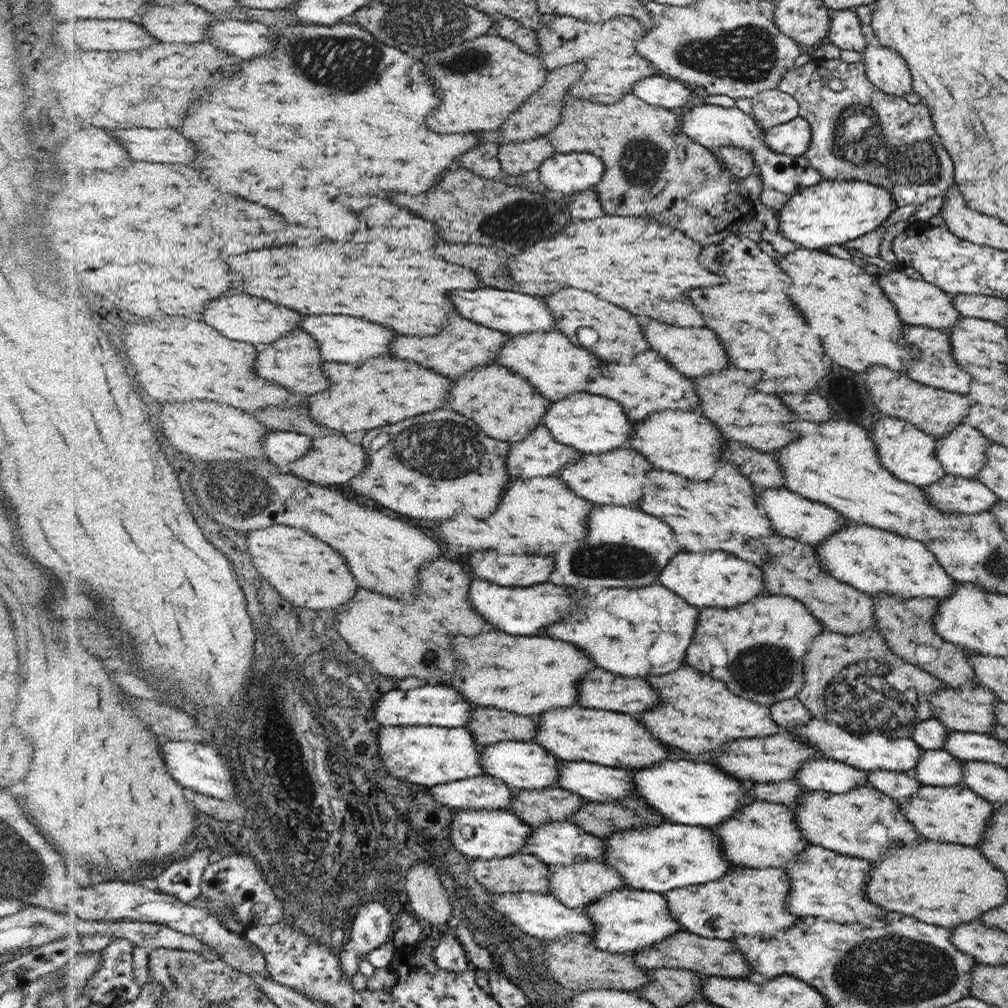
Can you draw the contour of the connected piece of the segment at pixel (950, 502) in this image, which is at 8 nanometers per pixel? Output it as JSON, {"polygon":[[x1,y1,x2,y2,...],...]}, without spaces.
{"polygon":[[947,474,935,484,924,486,927,497,943,513,976,514,991,510,999,496,978,479]]}

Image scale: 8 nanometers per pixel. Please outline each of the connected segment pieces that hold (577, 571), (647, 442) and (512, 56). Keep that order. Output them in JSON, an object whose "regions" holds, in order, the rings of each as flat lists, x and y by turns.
{"regions":[[[595,505,591,514,592,516,587,516,588,535,584,536,583,544,564,545,551,555,554,560,554,573,548,581,556,583,556,586,582,587,594,593,604,588,650,586,657,582,664,567,668,566,676,555,684,552,667,522,646,511,636,510,636,506]],[[659,410,651,414,647,420,636,422,631,433,630,446,634,450,640,451,654,466,654,469,671,471,677,475,686,476,688,479,708,479,715,476,717,464,721,462,721,454,725,448,725,436,721,430,698,411,680,410]],[[486,34,424,56,420,62,428,74,436,78,438,92,446,96,444,104,440,104,440,110,432,114,432,126,436,126,440,134,475,134,500,128,512,113,518,111,522,103,544,85,548,73,537,54,526,54,520,48,510,39]]]}

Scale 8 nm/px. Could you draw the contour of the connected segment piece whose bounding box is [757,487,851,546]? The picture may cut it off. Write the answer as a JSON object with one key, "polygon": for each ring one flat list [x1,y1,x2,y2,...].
{"polygon":[[786,487,764,488,757,494,757,503,763,506,768,518,773,522,772,530,781,537,792,538,800,543,809,543,812,546,826,541,832,534,838,533,845,524,850,523,840,511,823,502,814,502,804,498]]}

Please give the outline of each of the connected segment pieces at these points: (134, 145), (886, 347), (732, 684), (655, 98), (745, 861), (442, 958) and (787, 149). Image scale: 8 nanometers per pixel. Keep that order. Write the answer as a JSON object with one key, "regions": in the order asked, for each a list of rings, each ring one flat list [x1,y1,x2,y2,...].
{"regions":[[[150,128,109,129,126,144,136,160,162,162,162,164,188,164,198,158,196,144,180,134,176,128,150,130]],[[800,248,782,255,782,259,777,262,780,267,784,266,785,272,792,274,792,298,796,298,796,306,800,306,800,310,804,310,804,314,808,314,812,322,830,322,830,334,824,336,824,346,828,346,828,354,832,354,832,358,836,358,840,366,854,372,864,372,876,364,888,366,890,370,901,373,911,368,913,362,919,358,919,348,902,333,905,322,899,317,897,306,881,289,876,276,867,273,852,261,822,250]],[[766,595,756,597,751,602,734,608,700,608,701,616,696,637,689,646,686,664,696,668,701,674,726,683,736,695,751,699,762,705,776,704,781,700,794,698,805,684,804,660,807,650,816,636,824,631,823,624,804,606,790,597]],[[657,73,636,83,630,94,638,96,648,104,672,109,684,106,690,100,690,96,694,95,694,90,685,82,667,79]],[[754,799,723,824,709,828,721,838,725,857,735,865,744,867,784,869,801,860,805,848,812,845,797,825,797,815,792,808,762,800]],[[453,930,445,931,444,938,439,942,433,957,436,964,444,970,461,973,469,967,463,944]],[[797,117,788,123,763,129,764,143,780,154,804,156,811,146,811,126,806,119]]]}

